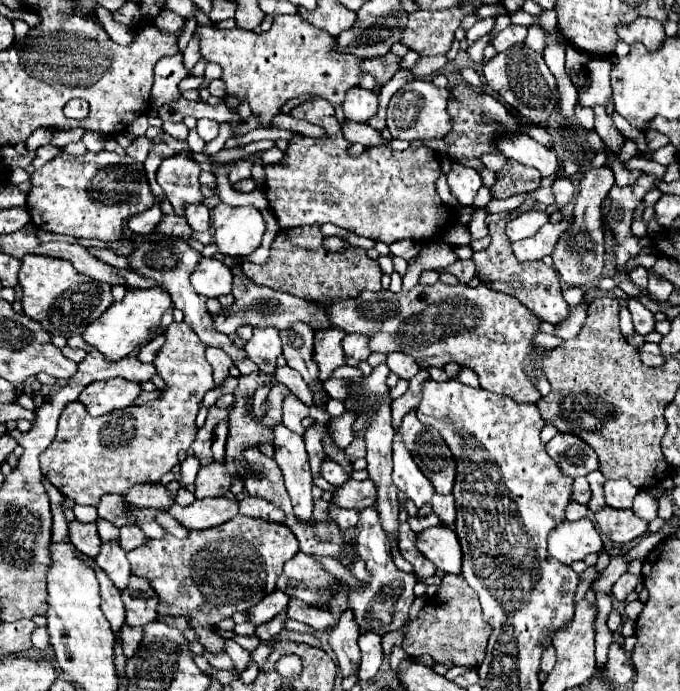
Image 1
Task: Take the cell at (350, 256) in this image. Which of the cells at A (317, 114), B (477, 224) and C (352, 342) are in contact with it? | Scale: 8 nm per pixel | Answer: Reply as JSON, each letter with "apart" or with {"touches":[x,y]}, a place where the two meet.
{"A":{"touches":[301,226]},"B":"apart","C":"apart"}

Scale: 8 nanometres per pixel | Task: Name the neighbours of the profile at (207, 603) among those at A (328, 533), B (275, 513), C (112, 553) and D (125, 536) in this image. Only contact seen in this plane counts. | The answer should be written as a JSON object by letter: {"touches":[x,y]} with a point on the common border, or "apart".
{"A":{"touches":[294,535]},"B":{"touches":[261,519]},"C":{"touches":[129,563]},"D":{"touches":[136,547]}}

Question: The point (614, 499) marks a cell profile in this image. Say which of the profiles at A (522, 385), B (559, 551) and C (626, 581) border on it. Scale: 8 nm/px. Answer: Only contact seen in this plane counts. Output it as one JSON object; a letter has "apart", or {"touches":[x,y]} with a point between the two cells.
{"A":"apart","B":"apart","C":"apart"}

